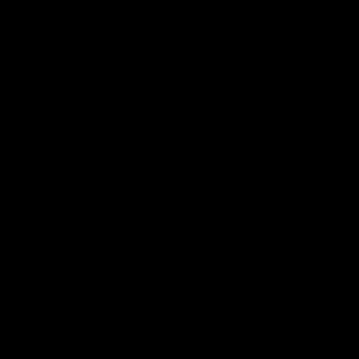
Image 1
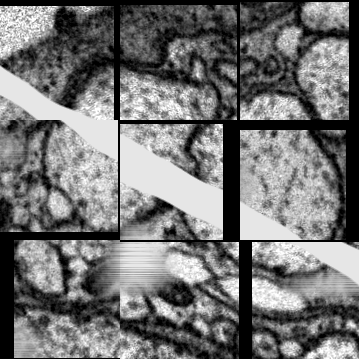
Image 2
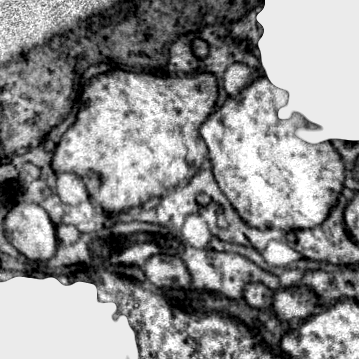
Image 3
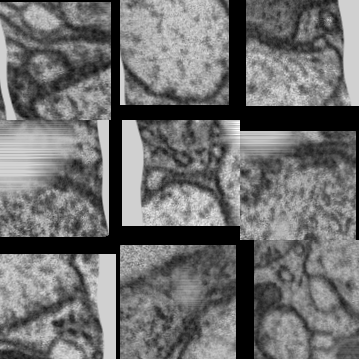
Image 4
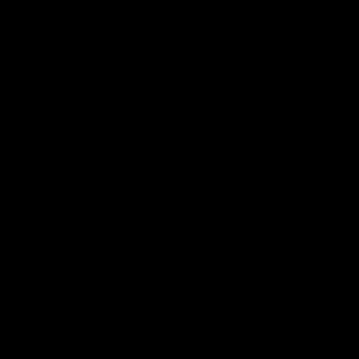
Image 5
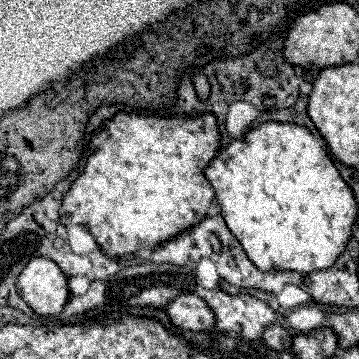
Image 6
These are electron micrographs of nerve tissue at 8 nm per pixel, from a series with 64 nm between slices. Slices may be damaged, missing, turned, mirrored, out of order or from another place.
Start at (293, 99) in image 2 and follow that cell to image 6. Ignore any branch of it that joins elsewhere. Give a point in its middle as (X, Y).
(278, 191)

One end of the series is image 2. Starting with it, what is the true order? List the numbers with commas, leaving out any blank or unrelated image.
2, 4, 3, 6

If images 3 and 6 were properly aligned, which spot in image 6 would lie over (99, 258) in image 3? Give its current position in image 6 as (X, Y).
(114, 303)

